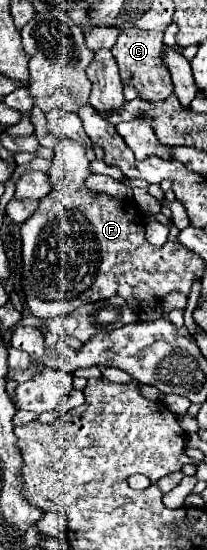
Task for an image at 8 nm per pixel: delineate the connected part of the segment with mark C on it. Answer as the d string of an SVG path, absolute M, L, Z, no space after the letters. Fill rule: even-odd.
M123 29L119 33L117 43L113 45L113 55L117 59L119 65L119 75L123 85L131 85L135 87L135 91L139 93L139 97L143 101L149 103L157 103L163 101L167 95L173 93L173 83L171 83L171 75L167 71L167 67L163 65L159 53L163 51L165 43L163 43L163 33L159 31L143 31L143 29Z

